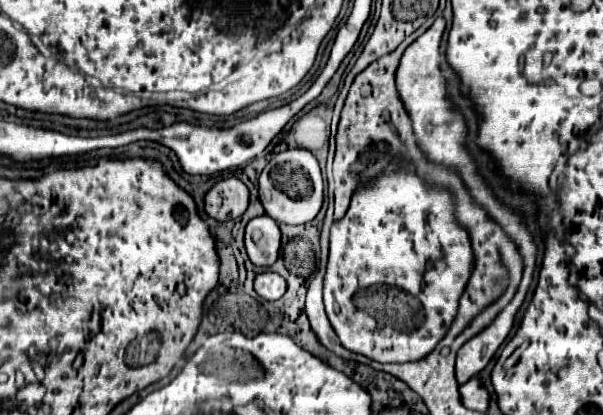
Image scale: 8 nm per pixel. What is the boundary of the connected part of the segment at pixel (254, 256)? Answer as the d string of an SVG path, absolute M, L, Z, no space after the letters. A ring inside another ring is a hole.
M257 216L245 226L247 256L255 266L271 266L281 248L281 232L273 218Z

